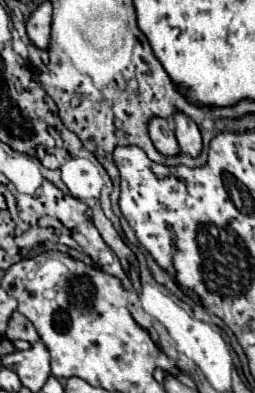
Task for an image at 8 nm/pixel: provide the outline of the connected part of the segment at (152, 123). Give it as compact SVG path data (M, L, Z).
M151 117L149 119L149 137L155 145L155 149L163 155L177 155L177 141L173 141L173 129L169 127L167 119L161 117Z

